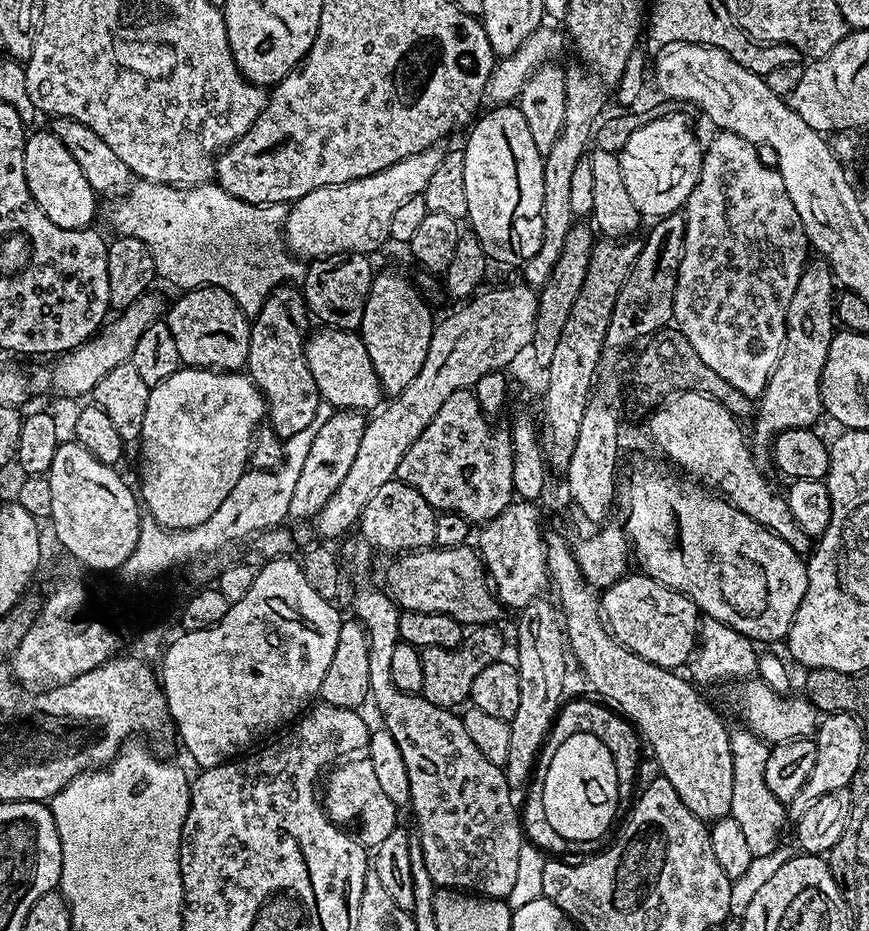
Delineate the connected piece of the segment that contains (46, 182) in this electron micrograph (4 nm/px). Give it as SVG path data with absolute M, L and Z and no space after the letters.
M50 130L36 132L24 141L24 169L26 170L26 186L30 186L30 194L34 202L54 222L54 226L62 226L66 230L86 228L93 223L96 216L96 191L86 182L78 162L74 162L74 154L58 142L58 138Z

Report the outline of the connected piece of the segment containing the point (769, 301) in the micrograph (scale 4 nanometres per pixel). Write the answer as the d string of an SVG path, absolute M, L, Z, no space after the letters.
M717 131L715 135L716 137L703 149L704 161L700 167L698 182L694 190L690 190L690 198L682 209L686 232L682 258L678 266L672 314L675 327L680 327L679 335L688 340L690 346L694 346L698 358L702 358L702 362L706 362L710 370L714 370L721 378L726 378L726 382L730 382L734 390L742 390L742 394L758 398L764 393L764 387L768 385L770 374L778 362L781 350L784 349L786 314L790 310L790 298L794 298L794 290L798 290L798 278L802 278L805 267L809 263L810 245L806 238L806 230L802 226L802 218L798 218L798 210L794 210L794 202L790 202L790 194L786 194L786 182L782 182L780 171L762 166L762 161L756 153L756 145L746 142L746 138L733 132Z

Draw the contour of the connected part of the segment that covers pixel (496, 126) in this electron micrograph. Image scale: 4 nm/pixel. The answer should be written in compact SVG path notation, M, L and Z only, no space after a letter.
M496 106L491 110L471 125L472 133L462 145L466 162L466 220L472 223L471 235L478 238L489 261L508 264L512 260L512 227L519 220L535 221L542 210L544 158L534 146L519 107Z

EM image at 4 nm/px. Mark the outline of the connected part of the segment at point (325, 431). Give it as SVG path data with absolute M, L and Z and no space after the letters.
M336 410L331 414L333 416L329 420L321 419L314 431L314 442L310 442L310 450L306 454L304 465L298 474L298 482L294 486L294 498L290 498L289 521L308 522L315 518L338 490L342 478L346 478L346 473L358 454L358 442L362 442L366 423L365 413Z

